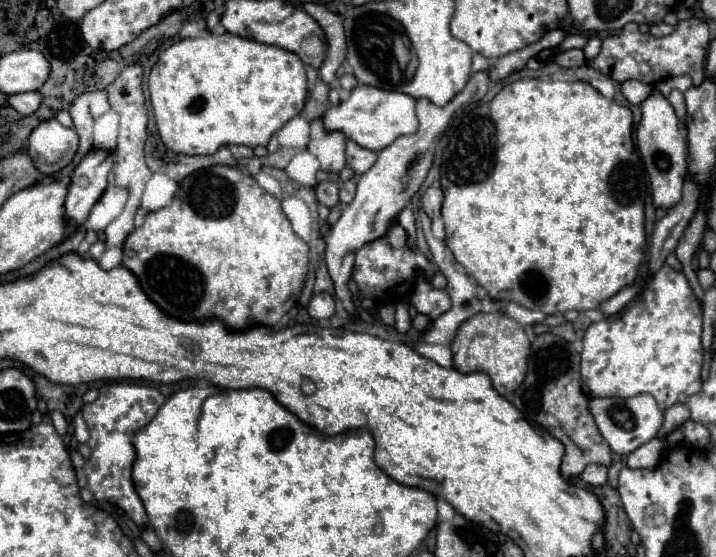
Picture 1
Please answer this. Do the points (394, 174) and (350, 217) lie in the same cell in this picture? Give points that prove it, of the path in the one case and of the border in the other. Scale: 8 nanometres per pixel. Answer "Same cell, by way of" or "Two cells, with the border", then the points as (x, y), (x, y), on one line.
Same cell, by way of (386, 174), (373, 180)

